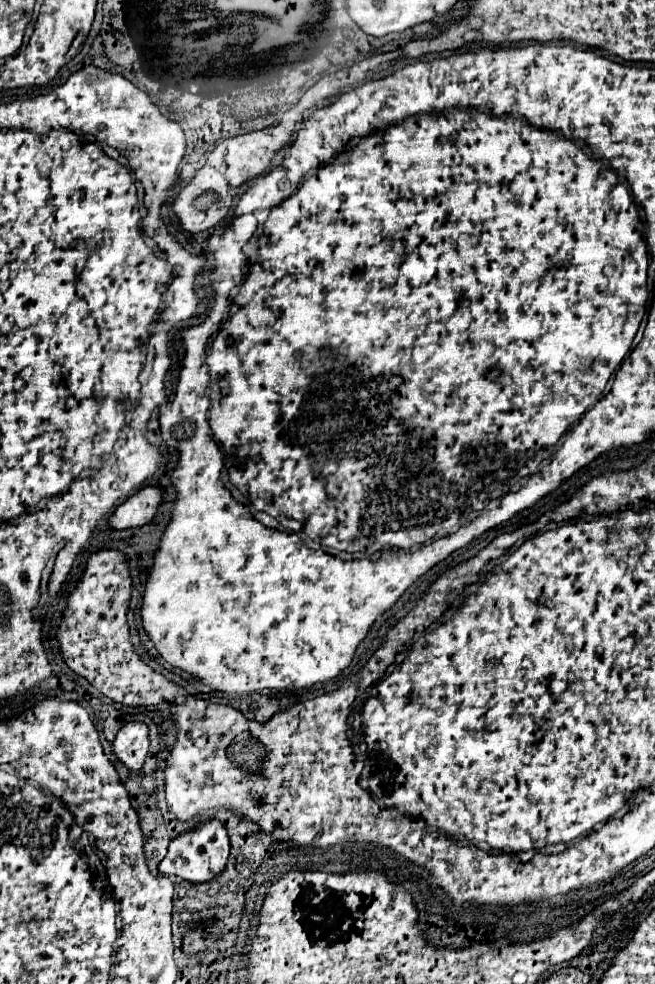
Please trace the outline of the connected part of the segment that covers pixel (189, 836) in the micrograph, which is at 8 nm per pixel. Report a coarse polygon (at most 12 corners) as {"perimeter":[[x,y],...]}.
{"perimeter":[[221,820],[197,822],[171,840],[161,874],[209,882],[227,864]]}

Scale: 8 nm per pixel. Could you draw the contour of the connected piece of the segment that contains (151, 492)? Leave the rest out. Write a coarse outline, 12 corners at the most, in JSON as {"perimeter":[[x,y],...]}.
{"perimeter":[[145,486],[111,516],[113,530],[147,524],[161,504],[161,488]]}

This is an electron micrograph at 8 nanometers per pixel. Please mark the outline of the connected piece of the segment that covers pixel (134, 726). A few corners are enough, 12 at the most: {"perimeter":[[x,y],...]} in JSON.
{"perimeter":[[127,722],[113,740],[113,754],[131,772],[143,768],[149,734]]}

